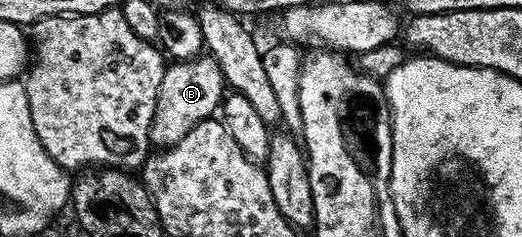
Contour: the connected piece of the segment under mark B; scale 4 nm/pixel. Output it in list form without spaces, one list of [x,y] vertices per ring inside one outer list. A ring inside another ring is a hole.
[[[211,57],[170,62],[163,73],[163,81],[159,81],[155,113],[151,117],[149,130],[150,144],[154,148],[164,149],[183,141],[195,125],[210,118],[220,108],[226,87],[219,65]]]

